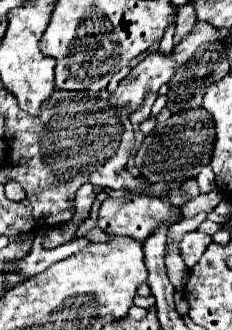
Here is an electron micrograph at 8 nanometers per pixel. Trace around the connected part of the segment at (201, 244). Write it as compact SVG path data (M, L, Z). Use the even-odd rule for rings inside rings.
M200 231L186 233L186 235L182 237L182 241L180 241L180 255L182 255L184 263L186 263L188 267L196 265L198 259L202 257L202 253L206 251L208 243L212 243L210 235L204 235L204 233L200 233Z

